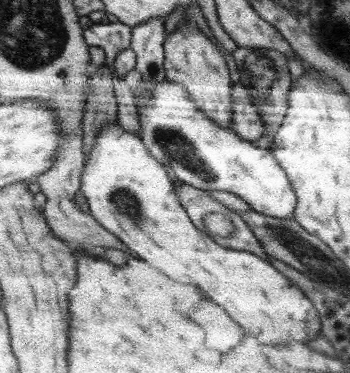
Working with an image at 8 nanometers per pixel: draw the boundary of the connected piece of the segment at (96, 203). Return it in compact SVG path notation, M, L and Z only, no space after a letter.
M116 120L116 123L101 127L86 159L80 191L91 216L104 229L116 233L116 237L138 255L138 259L148 261L148 265L152 265L152 269L160 269L160 273L168 273L174 281L196 283L214 303L222 305L230 317L236 317L240 327L248 329L248 333L256 335L262 343L308 341L318 335L322 317L303 290L298 289L299 286L291 278L276 270L271 262L248 251L222 247L213 235L197 228L180 204L165 165L148 151L140 137L124 131Z

